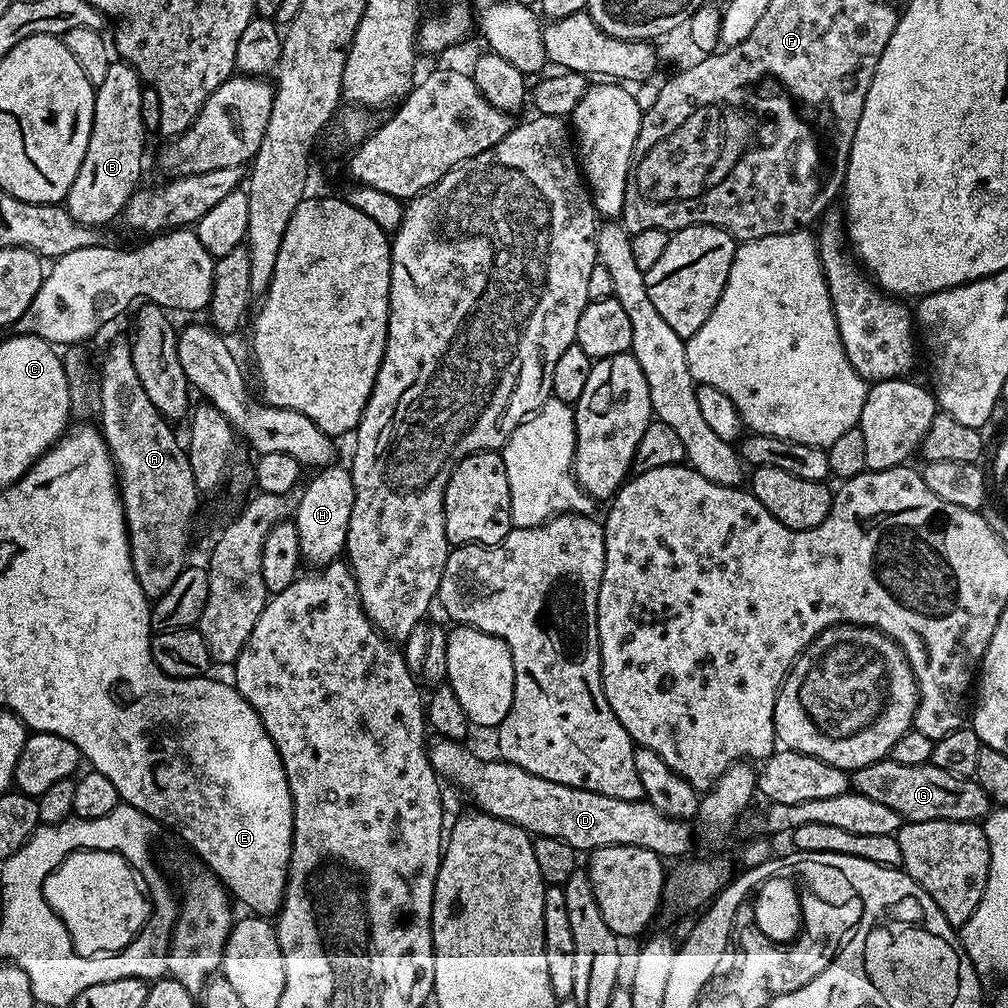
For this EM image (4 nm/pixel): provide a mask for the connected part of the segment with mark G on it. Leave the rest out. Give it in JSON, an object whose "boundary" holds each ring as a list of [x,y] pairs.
{"boundary":[[[890,758],[876,760],[873,764],[862,766],[851,773],[850,788],[858,794],[866,794],[866,798],[874,802],[890,806],[890,810],[898,813],[904,822],[980,822],[990,811],[986,790],[982,790],[977,780],[938,770],[938,766],[931,762],[922,766],[902,766],[902,762],[894,762]]]}

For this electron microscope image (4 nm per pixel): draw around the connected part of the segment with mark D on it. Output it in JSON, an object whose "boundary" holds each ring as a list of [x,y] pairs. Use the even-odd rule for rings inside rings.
{"boundary":[[[436,738],[427,745],[428,761],[441,781],[449,780],[476,799],[475,807],[489,812],[494,818],[502,818],[533,837],[558,838],[570,847],[587,854],[594,848],[606,846],[642,846],[655,856],[683,857],[692,844],[692,824],[675,820],[658,810],[648,800],[623,800],[598,794],[594,790],[566,786],[562,782],[550,782],[550,778],[538,778],[522,766],[493,758],[483,760],[458,740]]]}

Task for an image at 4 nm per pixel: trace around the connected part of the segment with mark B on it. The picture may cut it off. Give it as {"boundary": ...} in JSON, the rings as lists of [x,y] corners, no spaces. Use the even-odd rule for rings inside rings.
{"boundary":[[[123,62],[109,63],[106,78],[95,85],[96,101],[94,118],[90,130],[90,142],[86,146],[86,158],[78,166],[78,174],[70,186],[66,197],[66,207],[77,223],[91,226],[108,226],[112,219],[124,211],[126,202],[141,187],[140,171],[144,168],[144,135],[146,129],[142,122],[142,81],[130,65]]]}

